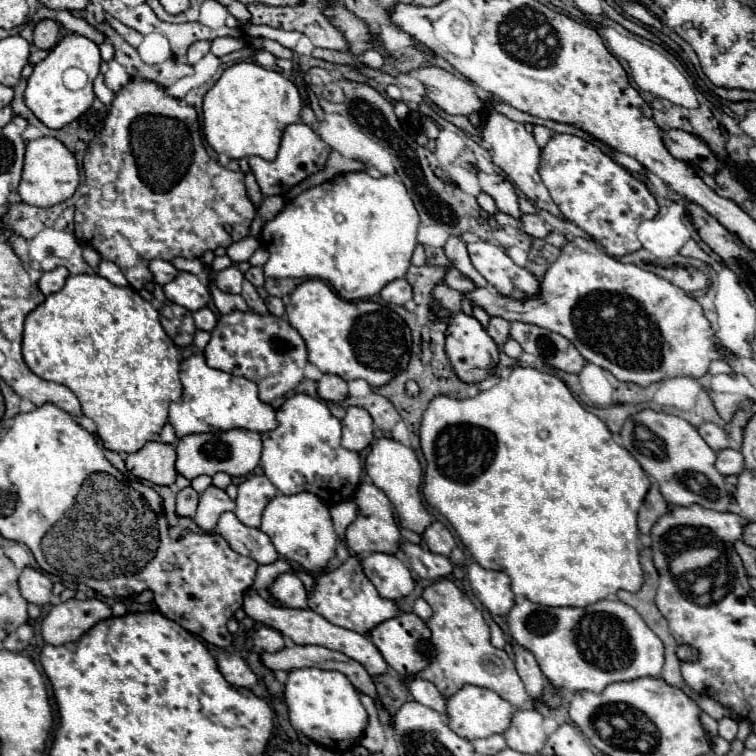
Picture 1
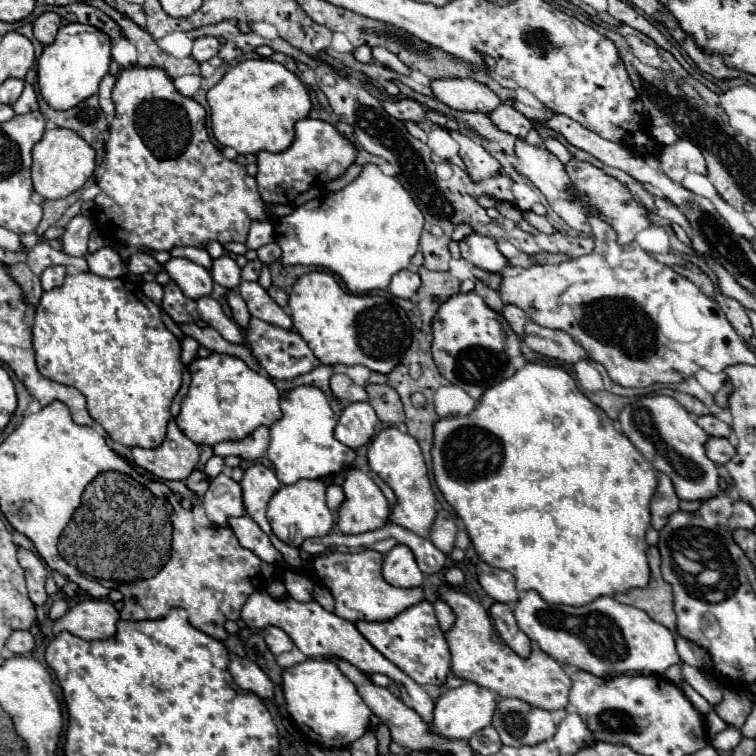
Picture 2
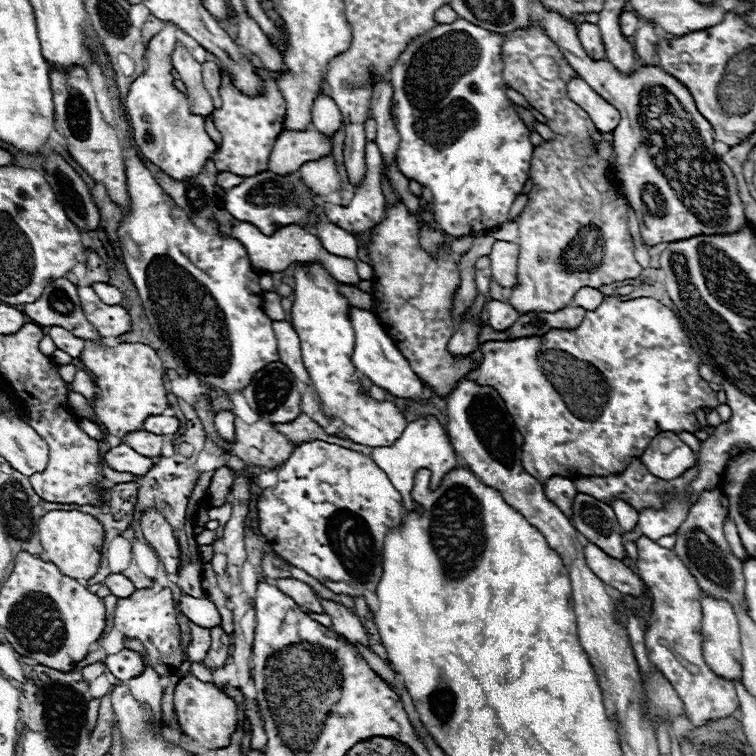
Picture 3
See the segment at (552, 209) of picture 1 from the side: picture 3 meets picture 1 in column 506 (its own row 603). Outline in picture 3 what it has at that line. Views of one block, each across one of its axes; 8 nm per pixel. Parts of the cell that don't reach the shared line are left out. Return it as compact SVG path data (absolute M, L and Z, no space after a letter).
M142 588L128 598L120 598L114 614L114 628L144 644L146 648L144 662L160 676L174 674L174 670L184 662L184 646L180 644L182 634L178 626L178 608L170 588L162 588L160 592L154 592L152 588Z

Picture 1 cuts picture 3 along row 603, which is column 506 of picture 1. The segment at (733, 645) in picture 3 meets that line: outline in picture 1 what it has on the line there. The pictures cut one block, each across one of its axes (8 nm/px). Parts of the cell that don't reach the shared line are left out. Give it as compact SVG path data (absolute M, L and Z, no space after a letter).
M466 684L464 688L460 688L456 694L452 694L446 700L446 714L448 714L448 726L462 738L466 740L476 740L476 738L486 738L490 734L502 734L508 724L510 724L510 716L516 712L516 708L502 700L496 692L488 690L488 688L480 688L480 686L470 686Z

